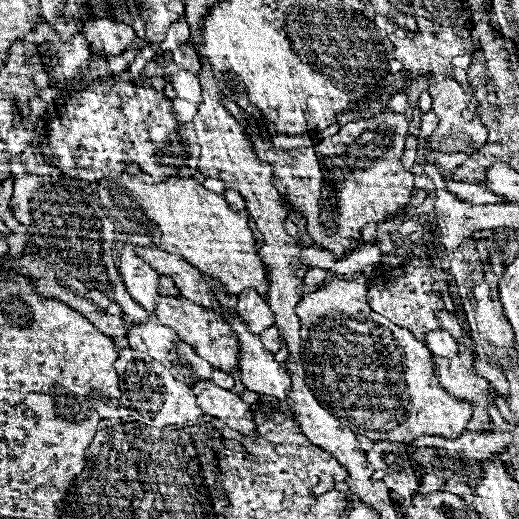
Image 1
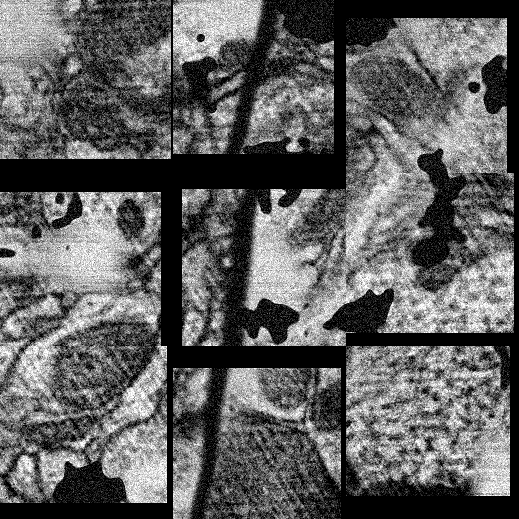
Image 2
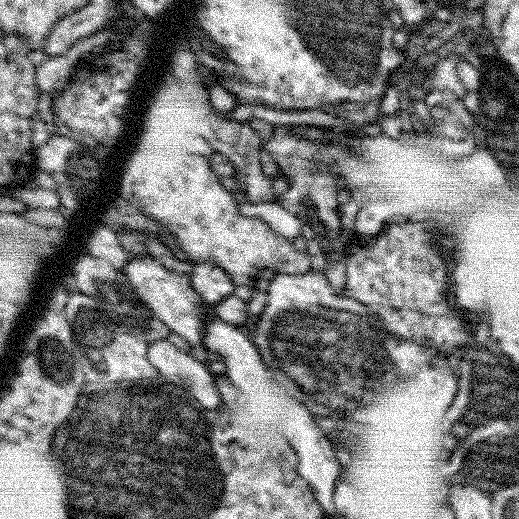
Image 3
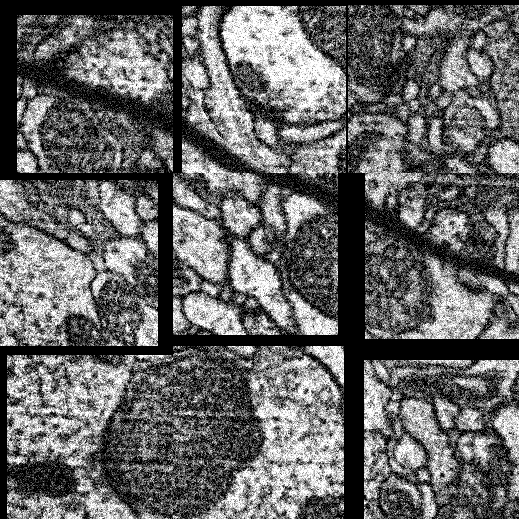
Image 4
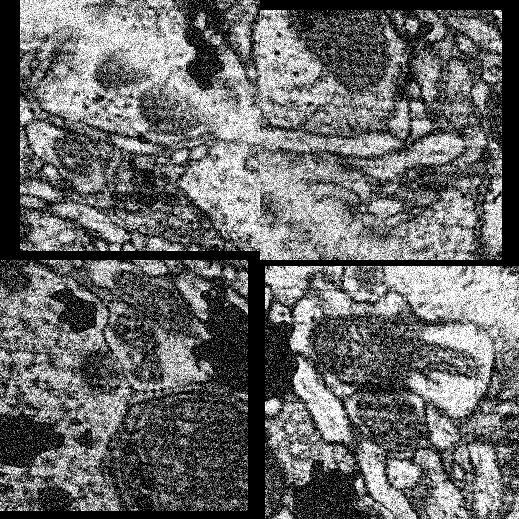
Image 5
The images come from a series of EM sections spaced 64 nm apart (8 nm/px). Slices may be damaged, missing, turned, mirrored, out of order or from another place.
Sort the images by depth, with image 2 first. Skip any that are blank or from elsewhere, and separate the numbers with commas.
2, 1, 4, 3, 5

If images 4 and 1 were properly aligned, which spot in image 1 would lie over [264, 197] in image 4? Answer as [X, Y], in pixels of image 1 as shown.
[278, 302]

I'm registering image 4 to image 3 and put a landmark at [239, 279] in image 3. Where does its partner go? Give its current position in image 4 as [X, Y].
[260, 210]

